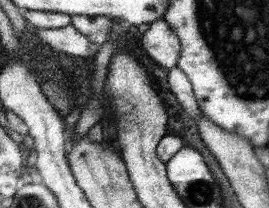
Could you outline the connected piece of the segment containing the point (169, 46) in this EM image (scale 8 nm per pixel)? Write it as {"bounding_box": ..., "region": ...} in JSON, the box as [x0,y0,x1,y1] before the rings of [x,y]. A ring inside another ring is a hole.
{"bounding_box":[141,19,181,70],"region":[[[160,19],[150,24],[150,28],[141,38],[142,48],[150,58],[170,70],[177,66],[180,58],[181,44],[170,26]]]}

